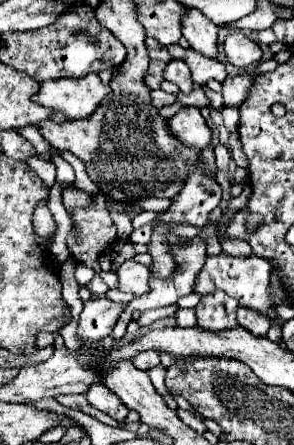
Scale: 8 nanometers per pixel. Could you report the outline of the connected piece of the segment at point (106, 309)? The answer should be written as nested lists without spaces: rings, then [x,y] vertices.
[[[106,297],[86,301],[78,319],[76,337],[82,343],[94,343],[104,339],[106,335],[110,335],[122,309],[124,309],[124,303],[114,303],[114,301],[108,301]]]

